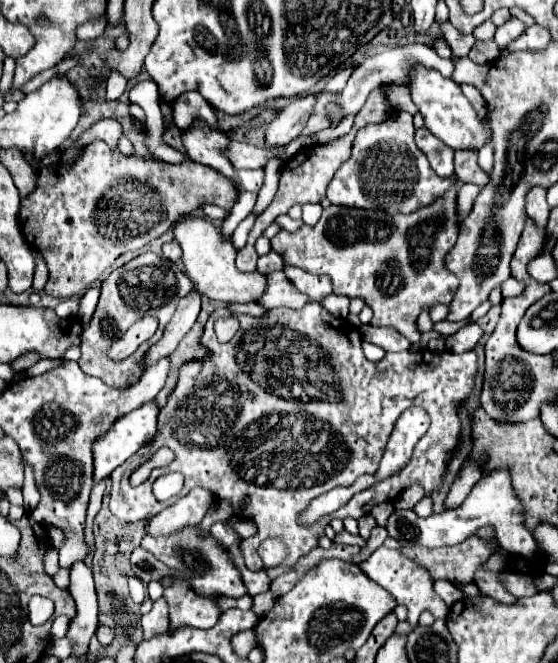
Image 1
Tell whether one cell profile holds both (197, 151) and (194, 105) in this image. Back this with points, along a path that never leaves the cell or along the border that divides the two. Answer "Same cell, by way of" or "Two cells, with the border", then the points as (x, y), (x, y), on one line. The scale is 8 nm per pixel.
Two cells, with the border (181, 130), (188, 129), (197, 118), (200, 118), (206, 121), (210, 127), (219, 131)

